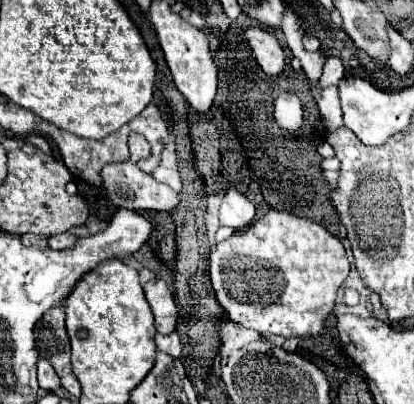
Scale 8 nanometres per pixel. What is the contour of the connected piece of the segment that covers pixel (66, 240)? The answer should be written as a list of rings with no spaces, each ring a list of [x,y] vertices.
[[[59,233],[59,235],[49,237],[49,247],[51,249],[69,249],[75,243],[77,243],[77,235],[73,235],[73,233]]]

